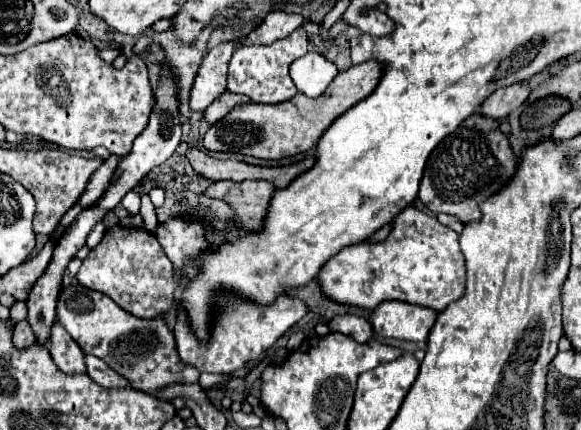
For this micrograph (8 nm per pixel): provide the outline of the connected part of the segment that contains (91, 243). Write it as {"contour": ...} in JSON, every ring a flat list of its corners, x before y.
{"contour":[[98,221,98,223,92,227,90,235,86,237,86,245,88,245,90,249,94,249,94,247,96,247,96,245,102,241,102,237,104,237,104,231,106,231,104,223,102,223,102,221]]}

